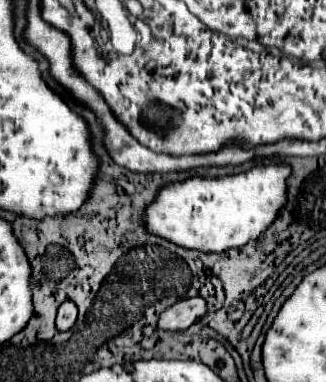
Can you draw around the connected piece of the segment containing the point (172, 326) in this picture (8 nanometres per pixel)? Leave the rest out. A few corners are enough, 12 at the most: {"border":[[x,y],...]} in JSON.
{"border":[[202,297],[182,299],[162,313],[158,327],[182,331],[206,315]]}

